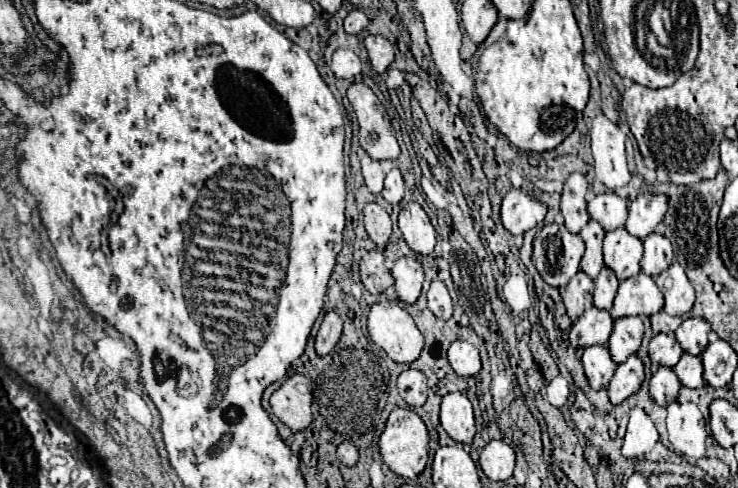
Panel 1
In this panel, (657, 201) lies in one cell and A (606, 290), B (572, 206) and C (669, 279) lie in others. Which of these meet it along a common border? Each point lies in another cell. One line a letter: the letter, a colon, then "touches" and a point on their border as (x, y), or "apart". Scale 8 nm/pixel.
A: apart
B: apart
C: apart

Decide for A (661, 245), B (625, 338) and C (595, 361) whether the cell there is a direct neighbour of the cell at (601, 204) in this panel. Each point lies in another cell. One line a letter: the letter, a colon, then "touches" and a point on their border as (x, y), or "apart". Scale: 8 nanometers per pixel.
A: apart
B: apart
C: apart

